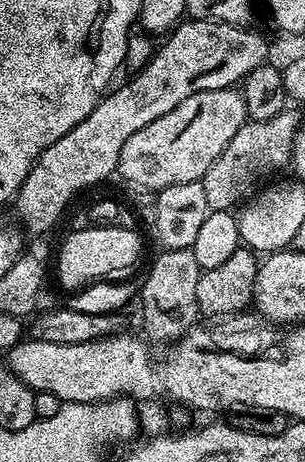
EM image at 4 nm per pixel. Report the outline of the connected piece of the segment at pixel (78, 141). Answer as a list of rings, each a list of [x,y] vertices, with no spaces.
[[[209,18],[179,22],[173,30],[169,31],[165,39],[167,42],[155,49],[147,66],[128,80],[131,82],[126,82],[123,86],[115,85],[98,101],[96,108],[92,108],[92,112],[88,112],[88,116],[84,116],[84,120],[80,120],[76,128],[72,128],[72,132],[60,136],[56,144],[52,144],[38,157],[16,195],[18,214],[23,222],[21,225],[34,234],[42,234],[45,230],[52,229],[57,224],[58,217],[65,212],[66,205],[81,190],[100,185],[109,174],[113,175],[117,171],[120,148],[124,148],[124,143],[135,132],[140,132],[140,128],[148,128],[152,120],[164,116],[164,112],[172,112],[176,104],[184,104],[184,100],[188,100],[188,96],[196,92],[228,90],[237,87],[253,70],[263,65],[269,59],[266,57],[270,54],[270,46],[266,43],[264,35],[250,29],[249,25],[224,24]]]

